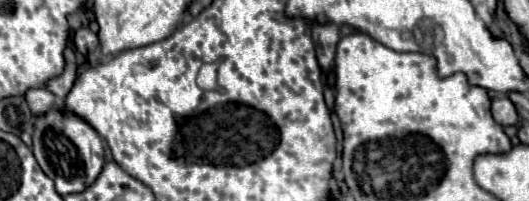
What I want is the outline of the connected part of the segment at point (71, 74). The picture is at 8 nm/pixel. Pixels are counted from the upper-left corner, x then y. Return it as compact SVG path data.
M69 42L64 52L64 58L64 72L59 77L49 80L46 84L46 89L59 99L64 99L67 96L67 93L72 89L77 77L77 59L71 47L71 42Z

